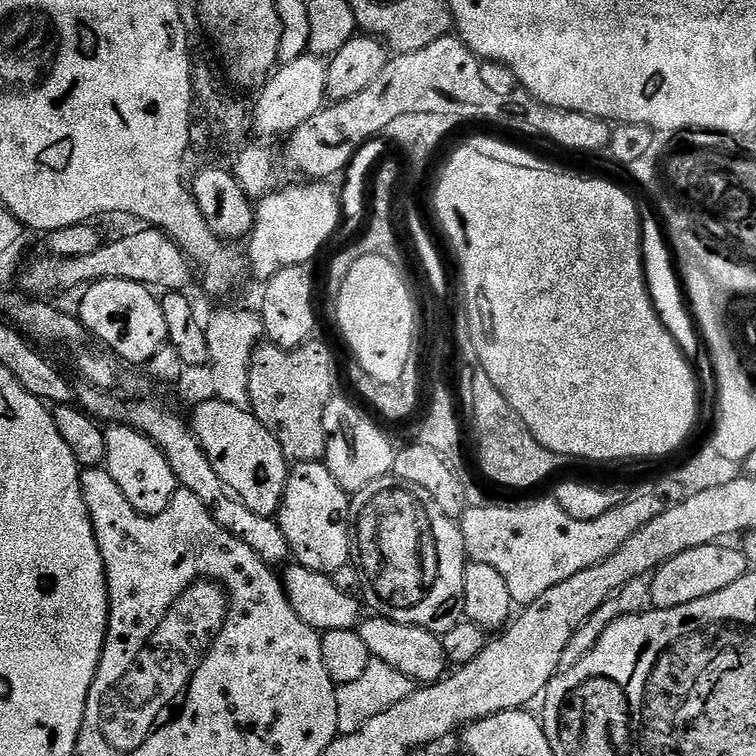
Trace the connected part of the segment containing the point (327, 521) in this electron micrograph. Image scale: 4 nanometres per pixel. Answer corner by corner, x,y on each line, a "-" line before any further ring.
315,460
305,464
291,465
284,497
280,503
278,523
286,536
291,559
315,572
331,574
338,566
346,566
354,556
354,541
350,523
350,496
338,486
334,474
330,474
327,464

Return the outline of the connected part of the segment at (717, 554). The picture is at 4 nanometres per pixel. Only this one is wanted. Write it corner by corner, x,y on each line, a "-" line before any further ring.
731,543
694,546
694,550
686,550
660,565
650,580
651,607
658,609
686,606
686,602
698,602
698,598
718,594
718,590
726,590
726,586
738,582
738,578
749,571
750,565
739,547
731,548
728,544

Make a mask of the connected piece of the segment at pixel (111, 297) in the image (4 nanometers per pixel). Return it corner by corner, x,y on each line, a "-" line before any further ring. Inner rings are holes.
97,280
87,285
83,292
78,319
85,333
92,335
93,332
104,343
101,345
125,365
147,365
148,360
168,343
166,317
162,315
157,293
148,285
125,280

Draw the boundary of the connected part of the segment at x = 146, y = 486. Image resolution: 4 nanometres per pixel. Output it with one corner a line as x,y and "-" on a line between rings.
123,422
113,423
104,428
106,438
106,458
104,464
110,478
118,482
118,490
126,494
126,502
134,506
144,516
157,516
172,505
174,494
178,490
174,470
170,470
170,462
162,454
150,438
146,438
138,430
134,430

